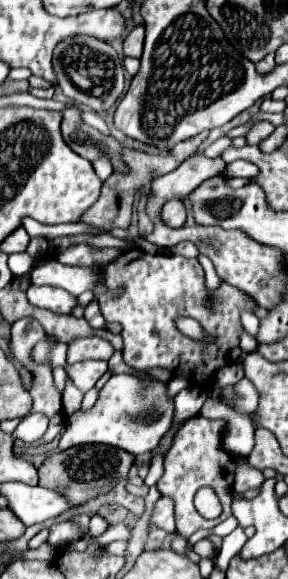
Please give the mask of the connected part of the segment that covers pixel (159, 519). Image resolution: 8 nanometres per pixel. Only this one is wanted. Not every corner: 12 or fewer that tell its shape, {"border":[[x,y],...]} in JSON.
{"border":[[161,497],[153,511],[153,525],[175,531],[173,499]]}

